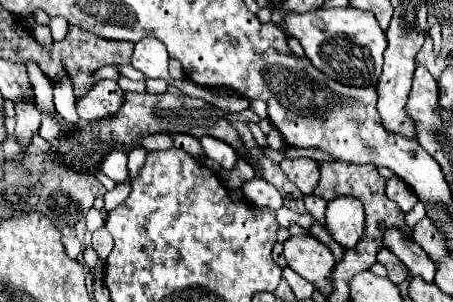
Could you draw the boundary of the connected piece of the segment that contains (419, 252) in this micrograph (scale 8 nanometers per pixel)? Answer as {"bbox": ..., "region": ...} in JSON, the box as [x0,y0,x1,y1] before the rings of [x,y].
{"bbox":[384,230,436,282],"region":[[[390,230],[390,236],[384,238],[390,252],[394,252],[414,276],[422,276],[422,280],[434,282],[436,264],[430,260],[430,256],[424,252],[422,246],[418,246],[412,240],[406,240],[400,232]]]}

